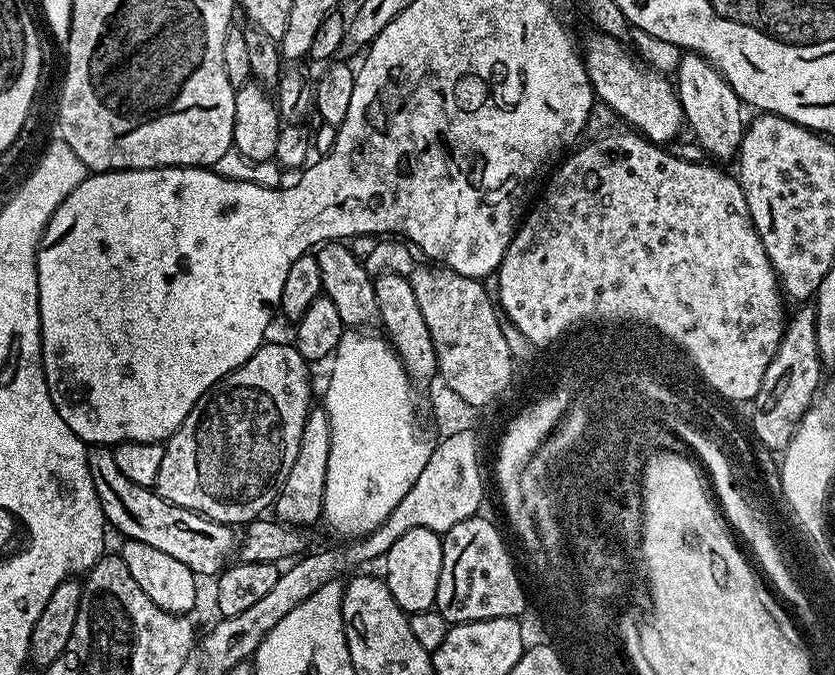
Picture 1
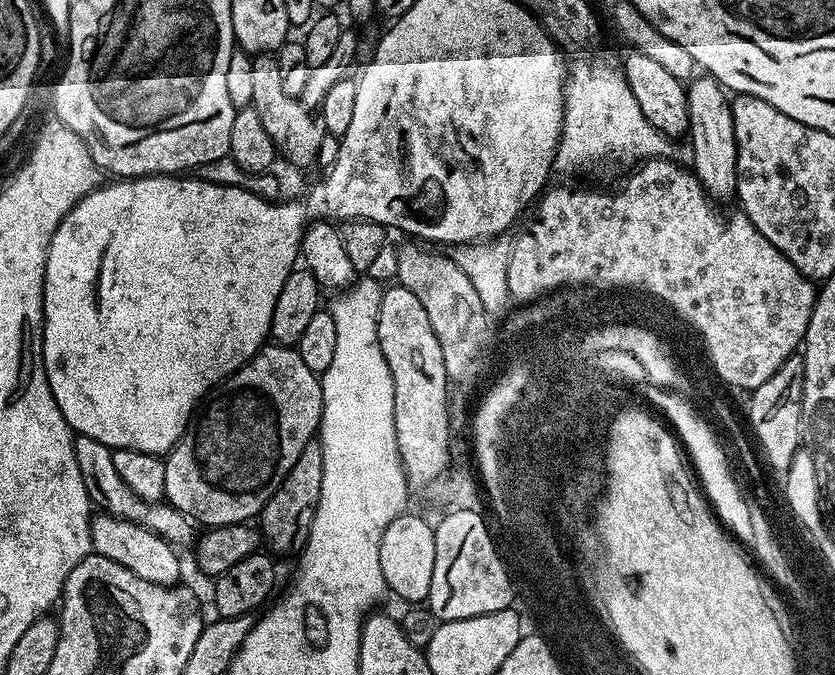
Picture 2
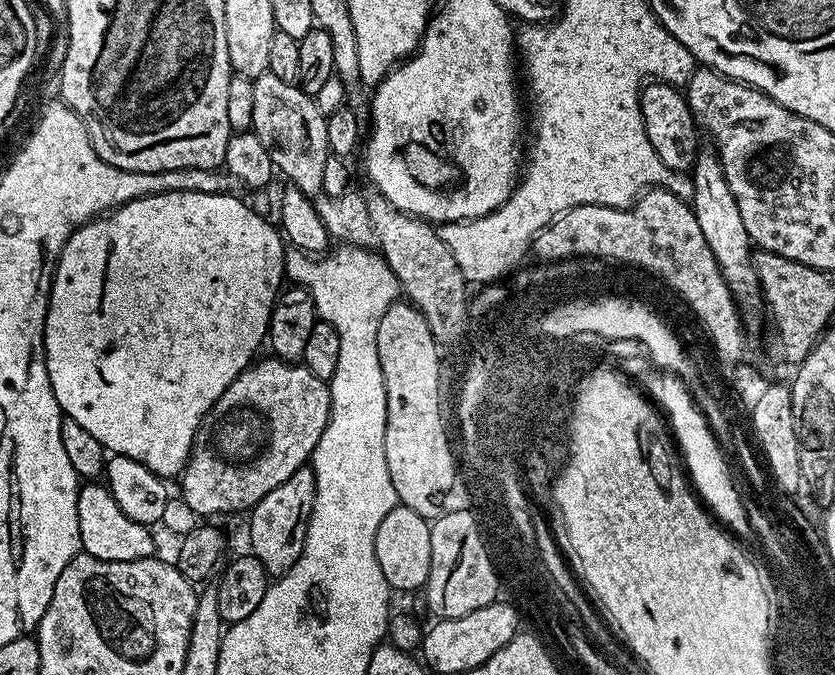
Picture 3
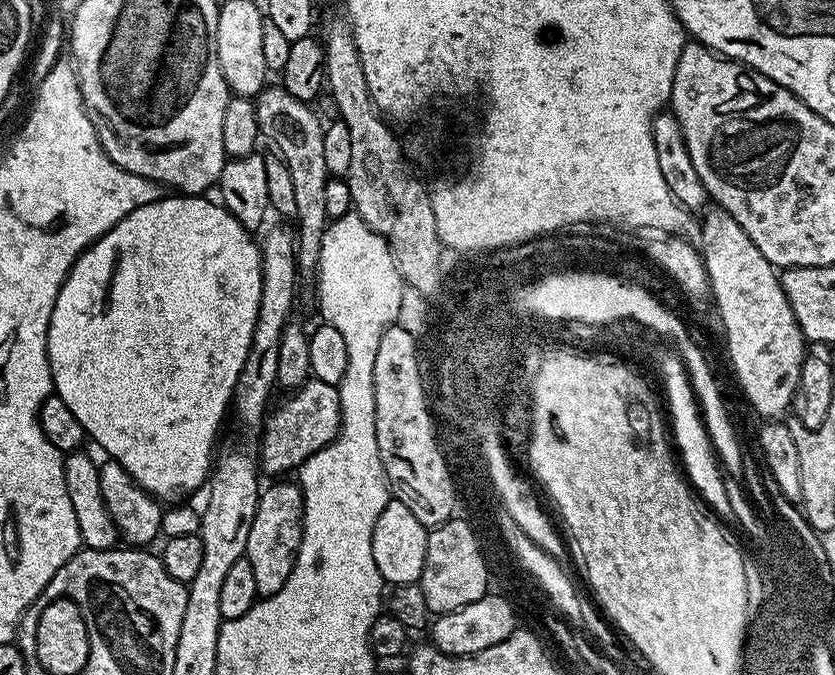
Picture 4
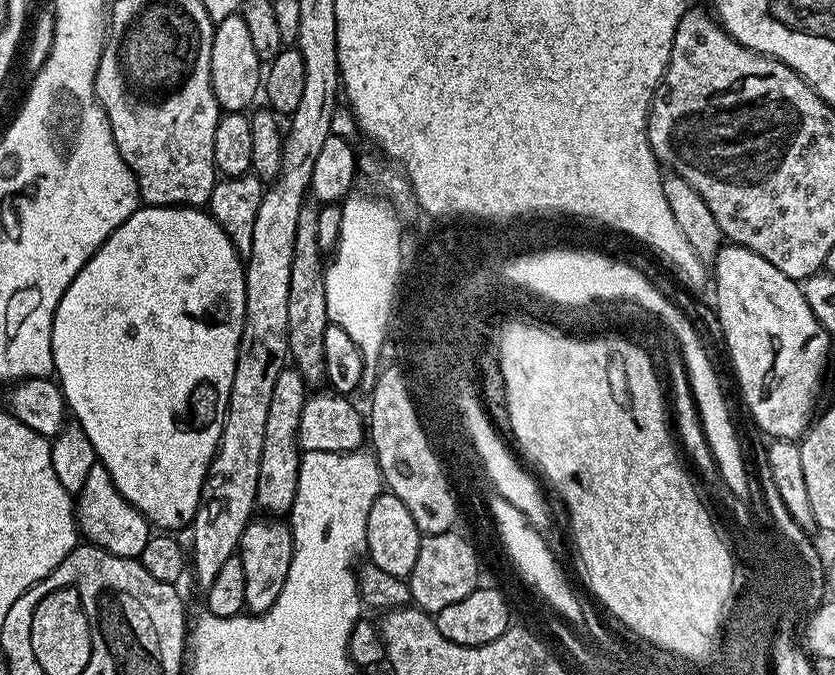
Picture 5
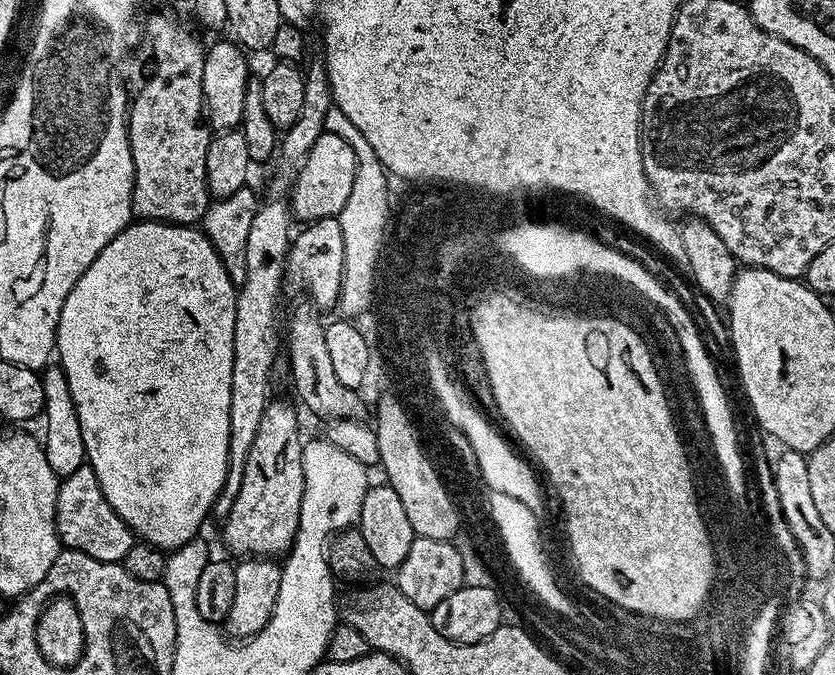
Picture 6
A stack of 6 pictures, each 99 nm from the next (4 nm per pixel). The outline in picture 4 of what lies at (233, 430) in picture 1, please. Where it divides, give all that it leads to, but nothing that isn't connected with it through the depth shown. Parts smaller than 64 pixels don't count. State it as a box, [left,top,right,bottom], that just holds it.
[258,378,340,473]

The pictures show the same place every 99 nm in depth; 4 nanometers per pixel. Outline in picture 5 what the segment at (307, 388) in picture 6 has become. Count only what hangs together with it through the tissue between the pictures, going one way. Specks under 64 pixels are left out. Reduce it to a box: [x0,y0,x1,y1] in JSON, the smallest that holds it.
[286,202,329,386]

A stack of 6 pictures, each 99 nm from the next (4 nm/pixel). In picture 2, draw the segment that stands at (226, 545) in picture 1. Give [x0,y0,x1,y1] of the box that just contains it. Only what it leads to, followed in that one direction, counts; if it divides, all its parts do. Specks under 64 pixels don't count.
[74,435,193,546]

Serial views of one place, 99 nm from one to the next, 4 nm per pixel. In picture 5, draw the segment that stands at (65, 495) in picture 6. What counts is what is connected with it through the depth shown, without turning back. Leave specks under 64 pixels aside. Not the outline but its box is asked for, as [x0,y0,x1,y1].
[74,462,150,560]

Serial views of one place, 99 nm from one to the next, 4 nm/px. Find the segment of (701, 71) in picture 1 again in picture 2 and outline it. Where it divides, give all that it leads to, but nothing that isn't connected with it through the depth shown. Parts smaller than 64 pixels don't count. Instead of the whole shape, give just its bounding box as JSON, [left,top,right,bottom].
[686,74,738,202]

